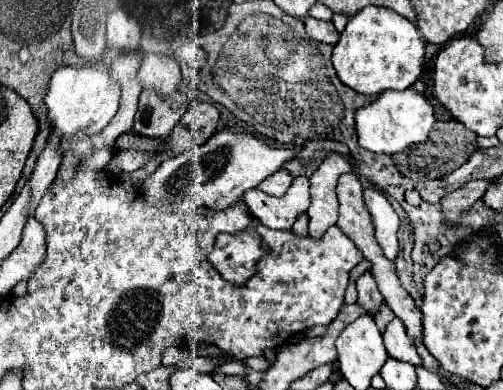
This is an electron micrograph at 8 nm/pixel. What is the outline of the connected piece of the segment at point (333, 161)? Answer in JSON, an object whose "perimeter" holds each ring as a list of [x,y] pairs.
{"perimeter":[[[328,153],[320,167],[310,177],[310,225],[308,235],[314,239],[322,237],[328,227],[336,225],[338,221],[338,199],[336,199],[336,179],[342,173],[348,173],[350,165],[336,153]]]}

